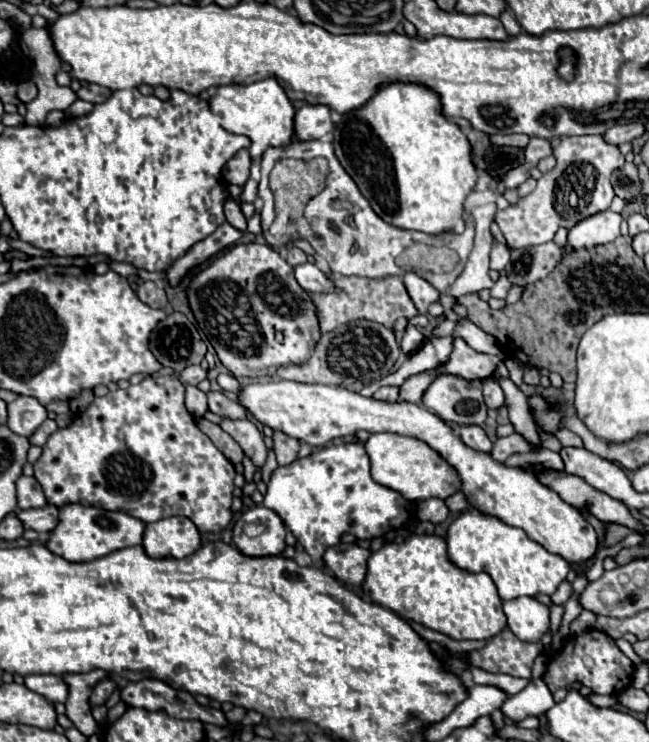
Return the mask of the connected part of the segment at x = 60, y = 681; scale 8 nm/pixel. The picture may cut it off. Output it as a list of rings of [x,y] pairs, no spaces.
[[[30,674],[30,676],[26,676],[26,686],[32,692],[46,696],[50,702],[66,702],[66,698],[68,698],[68,686],[62,676]]]

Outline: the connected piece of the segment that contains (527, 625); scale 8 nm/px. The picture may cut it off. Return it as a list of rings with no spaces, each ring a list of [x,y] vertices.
[[[516,598],[504,602],[508,628],[524,642],[540,642],[550,626],[550,608],[536,598]]]

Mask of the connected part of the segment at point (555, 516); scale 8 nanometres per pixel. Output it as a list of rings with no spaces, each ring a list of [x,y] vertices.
[[[288,380],[244,386],[240,392],[240,400],[242,406],[250,410],[264,426],[298,438],[300,442],[308,442],[310,446],[324,446],[334,438],[352,436],[358,430],[366,430],[370,434],[394,432],[418,438],[426,442],[432,450],[436,450],[452,468],[456,468],[462,484],[462,494],[466,496],[470,508],[476,508],[486,516],[494,516],[508,526],[522,528],[528,538],[534,538],[534,542],[542,542],[546,550],[562,554],[562,558],[566,558],[568,562],[584,562],[596,554],[598,534],[582,518],[580,510],[566,504],[552,488],[542,484],[534,472],[504,466],[502,462],[494,460],[492,454],[472,450],[460,440],[458,434],[454,434],[454,430],[442,418],[438,418],[424,406],[412,402],[390,404],[384,400],[360,396],[358,392],[346,390],[342,386],[300,384]]]

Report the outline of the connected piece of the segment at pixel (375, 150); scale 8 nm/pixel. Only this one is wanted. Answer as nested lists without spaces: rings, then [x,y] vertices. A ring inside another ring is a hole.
[[[386,82],[378,86],[376,94],[362,108],[342,114],[334,130],[334,150],[344,170],[354,178],[372,210],[382,220],[398,228],[428,234],[440,234],[444,230],[462,232],[462,204],[474,190],[478,172],[470,162],[468,138],[454,120],[442,114],[440,96],[432,88],[412,82]]]

